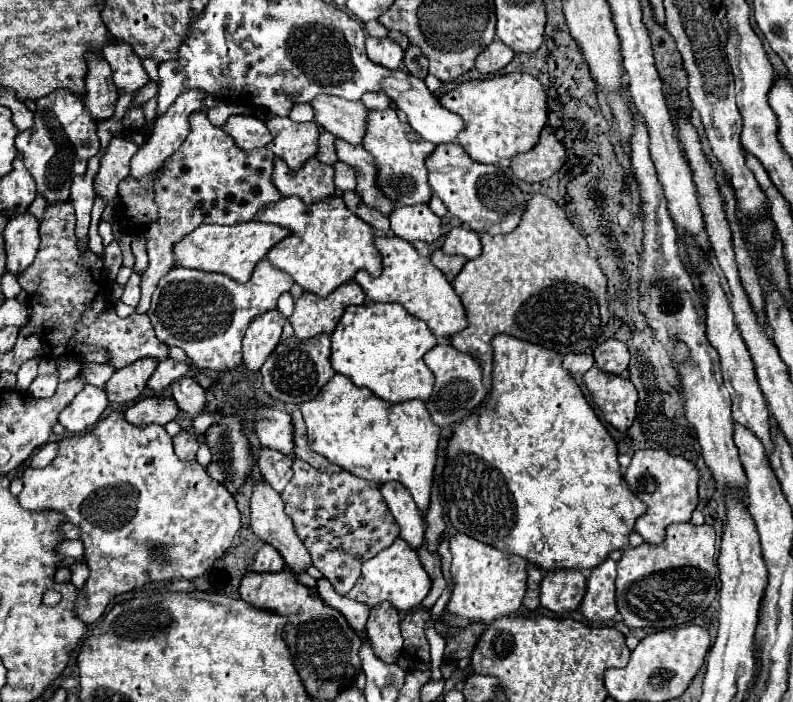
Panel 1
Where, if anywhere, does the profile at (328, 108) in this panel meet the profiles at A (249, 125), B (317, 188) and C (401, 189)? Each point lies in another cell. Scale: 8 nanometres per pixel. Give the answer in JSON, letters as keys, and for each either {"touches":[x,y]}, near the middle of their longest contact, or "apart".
{"A":"apart","B":"apart","C":{"touches":[366,127]}}

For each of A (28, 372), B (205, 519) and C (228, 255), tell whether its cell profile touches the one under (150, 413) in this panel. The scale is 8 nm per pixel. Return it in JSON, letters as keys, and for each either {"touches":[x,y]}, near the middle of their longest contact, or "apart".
{"A":"apart","B":{"touches":[140,426]},"C":"apart"}

